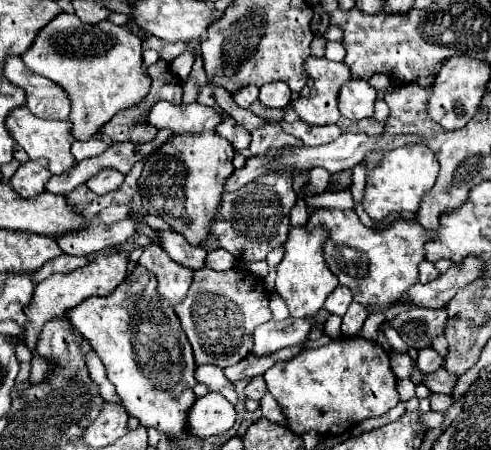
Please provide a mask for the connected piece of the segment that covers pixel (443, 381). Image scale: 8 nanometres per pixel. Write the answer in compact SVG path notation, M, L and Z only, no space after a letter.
M435 371L433 375L423 375L425 377L425 385L433 391L433 393L447 393L447 395L451 395L451 391L453 391L453 387L455 387L455 381L457 379L453 379L453 375L445 375L445 371Z

